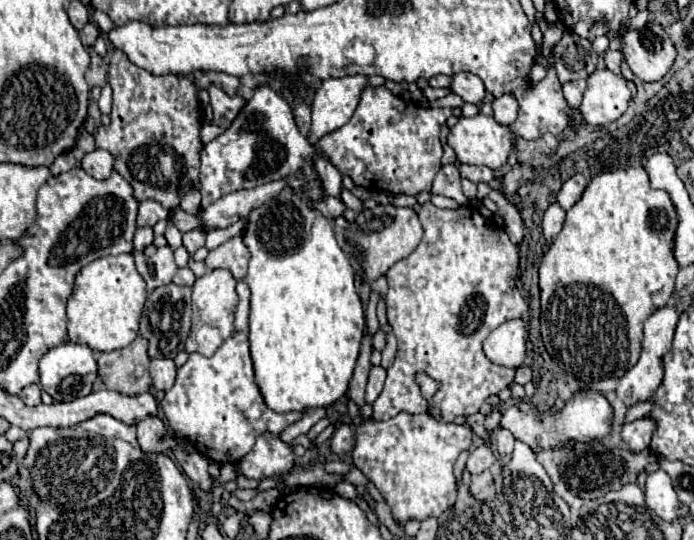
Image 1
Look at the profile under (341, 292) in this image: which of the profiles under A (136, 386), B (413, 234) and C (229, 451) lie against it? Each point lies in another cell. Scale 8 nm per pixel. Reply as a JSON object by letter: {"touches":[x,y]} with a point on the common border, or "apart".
{"A":"apart","B":{"touches":[352,258]},"C":{"touches":[257,385]}}

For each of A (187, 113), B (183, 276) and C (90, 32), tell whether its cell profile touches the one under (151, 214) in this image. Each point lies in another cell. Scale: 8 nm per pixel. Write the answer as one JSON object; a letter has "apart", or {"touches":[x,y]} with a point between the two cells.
{"A":{"touches":[155,200]},"B":"apart","C":"apart"}

